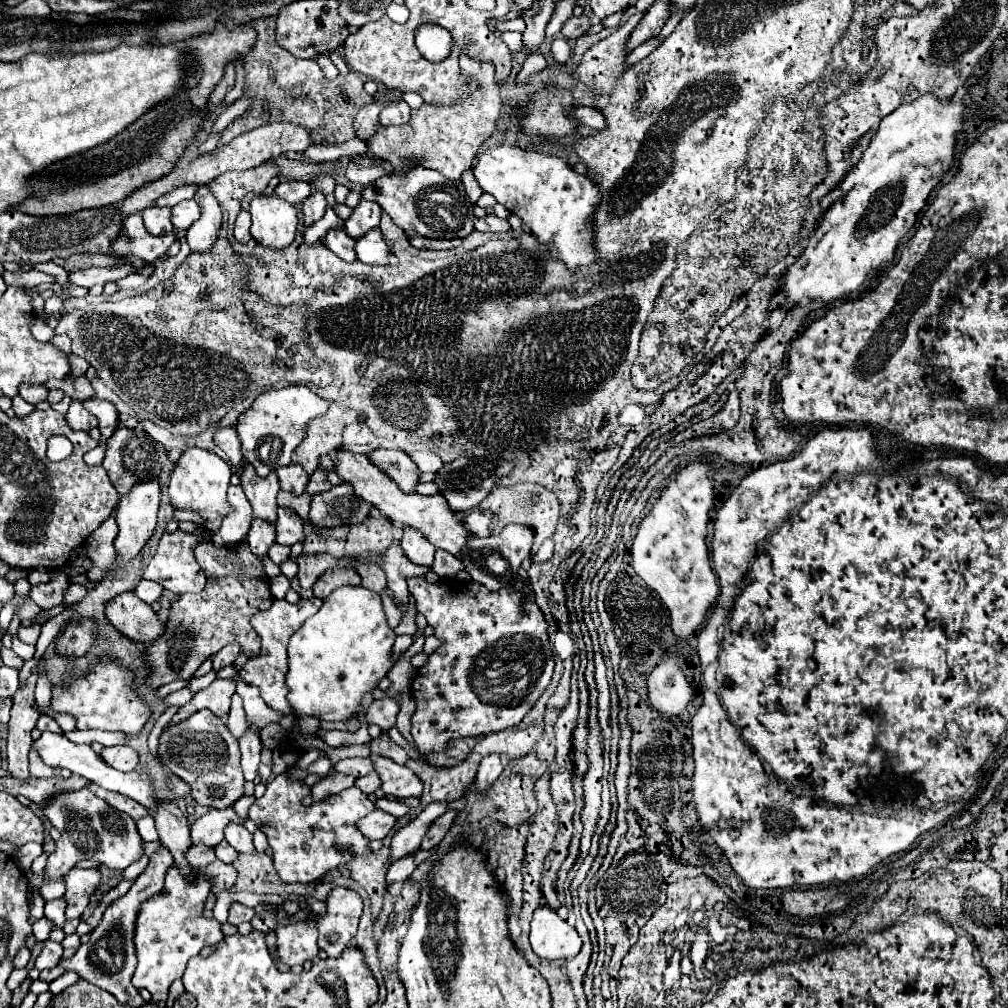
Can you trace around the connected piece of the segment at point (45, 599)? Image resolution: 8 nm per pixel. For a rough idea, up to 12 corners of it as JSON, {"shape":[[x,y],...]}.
{"shape":[[52,573],[48,583],[32,585],[28,597],[42,609],[64,605],[68,577]]}

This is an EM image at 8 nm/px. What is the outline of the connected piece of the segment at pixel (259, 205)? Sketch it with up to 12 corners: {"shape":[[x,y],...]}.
{"shape":[[278,195],[250,201],[252,237],[270,249],[294,241],[296,207]]}

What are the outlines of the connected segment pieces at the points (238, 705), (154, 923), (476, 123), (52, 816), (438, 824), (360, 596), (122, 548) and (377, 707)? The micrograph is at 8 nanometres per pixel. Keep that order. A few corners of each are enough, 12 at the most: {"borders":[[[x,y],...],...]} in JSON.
{"borders":[[[232,697],[226,725],[236,737],[248,731],[250,723],[242,699]],[[166,871],[142,903],[132,985],[156,1003],[190,957],[224,939],[204,917],[214,881]],[[462,55],[480,83],[462,103],[422,103],[368,141],[396,175],[410,163],[462,181],[502,115],[490,63]],[[88,787],[52,795],[46,871],[80,859],[122,871],[142,857],[134,819]],[[446,811],[428,827],[420,849],[434,849],[450,829],[456,811]],[[338,587],[290,637],[294,715],[346,721],[396,663],[382,599]],[[158,479],[136,483],[116,507],[118,561],[128,565],[156,529]],[[376,699],[366,709],[366,721],[388,731],[396,725],[396,699]]]}

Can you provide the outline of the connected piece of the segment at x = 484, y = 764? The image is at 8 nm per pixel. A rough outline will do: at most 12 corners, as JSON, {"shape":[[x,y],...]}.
{"shape":[[498,753],[486,755],[476,773],[476,785],[488,789],[504,771]]}

